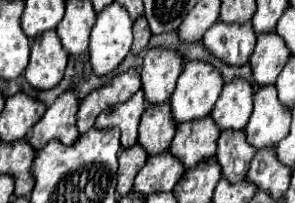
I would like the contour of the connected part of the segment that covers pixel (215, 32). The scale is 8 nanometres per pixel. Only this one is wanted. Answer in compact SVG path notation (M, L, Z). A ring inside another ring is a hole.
M252 20L248 24L212 24L204 32L206 48L228 64L244 64L250 60L256 44L256 32L252 32Z

